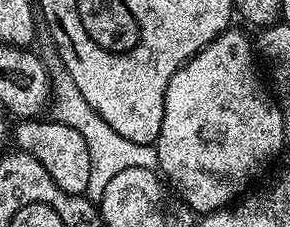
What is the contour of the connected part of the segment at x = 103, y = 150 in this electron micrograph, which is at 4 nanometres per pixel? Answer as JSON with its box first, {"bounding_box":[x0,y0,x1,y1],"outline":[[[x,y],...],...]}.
{"bounding_box":[31,18,157,198],"outline":[[[43,18],[37,22],[37,37],[33,40],[31,50],[43,62],[43,66],[49,74],[49,87],[51,89],[51,103],[48,105],[48,115],[54,125],[62,124],[65,128],[70,128],[72,135],[76,139],[87,142],[87,154],[91,154],[91,179],[87,181],[87,193],[90,197],[99,198],[103,190],[107,190],[107,182],[115,178],[115,174],[120,174],[122,170],[135,170],[136,168],[157,168],[157,150],[154,145],[130,142],[123,138],[95,110],[91,110],[91,102],[83,98],[79,86],[75,86],[75,78],[71,78],[67,66],[63,66],[63,58],[59,54],[59,46],[55,46],[55,38],[49,33],[49,23]]]}

